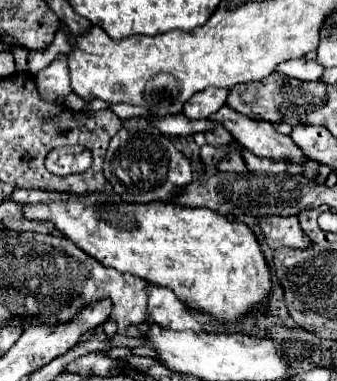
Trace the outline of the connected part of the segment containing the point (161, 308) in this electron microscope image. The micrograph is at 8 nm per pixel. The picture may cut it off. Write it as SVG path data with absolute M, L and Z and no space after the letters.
M151 286L149 288L149 318L169 330L195 330L201 332L203 326L193 320L191 310L183 304L169 288Z

